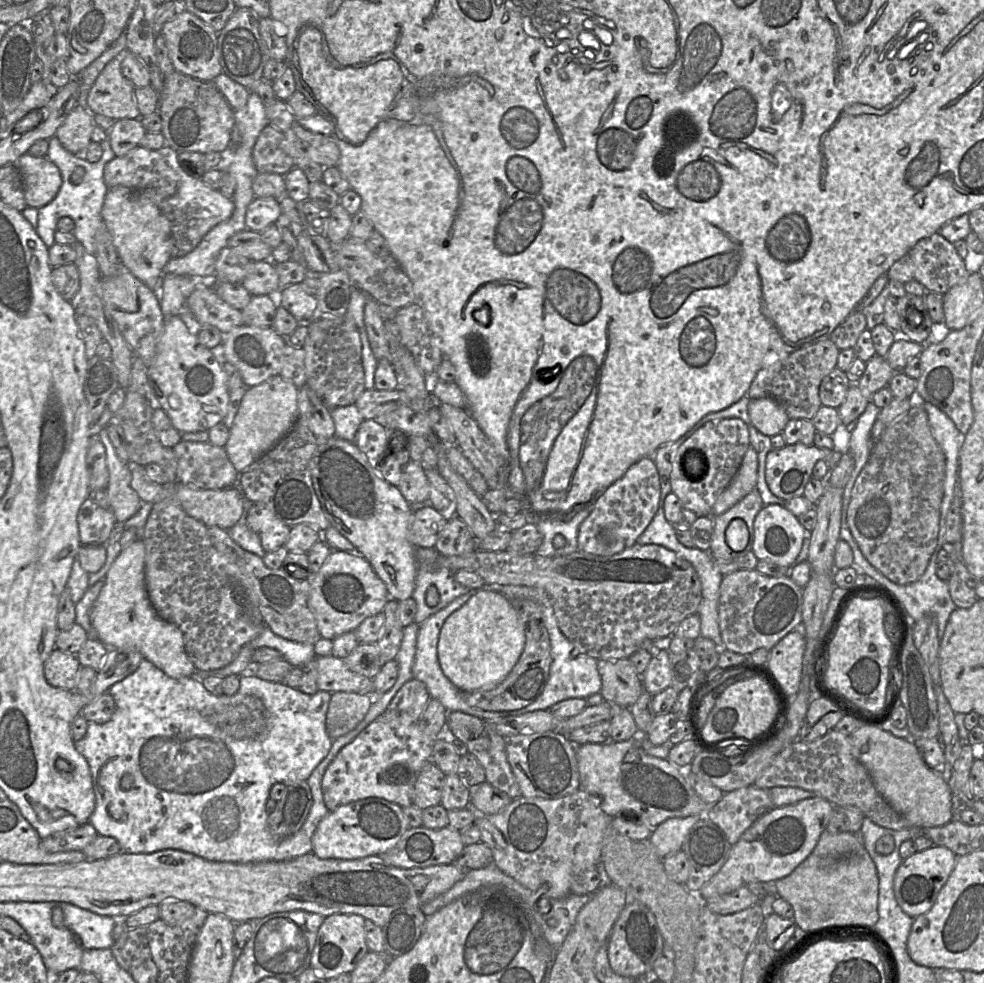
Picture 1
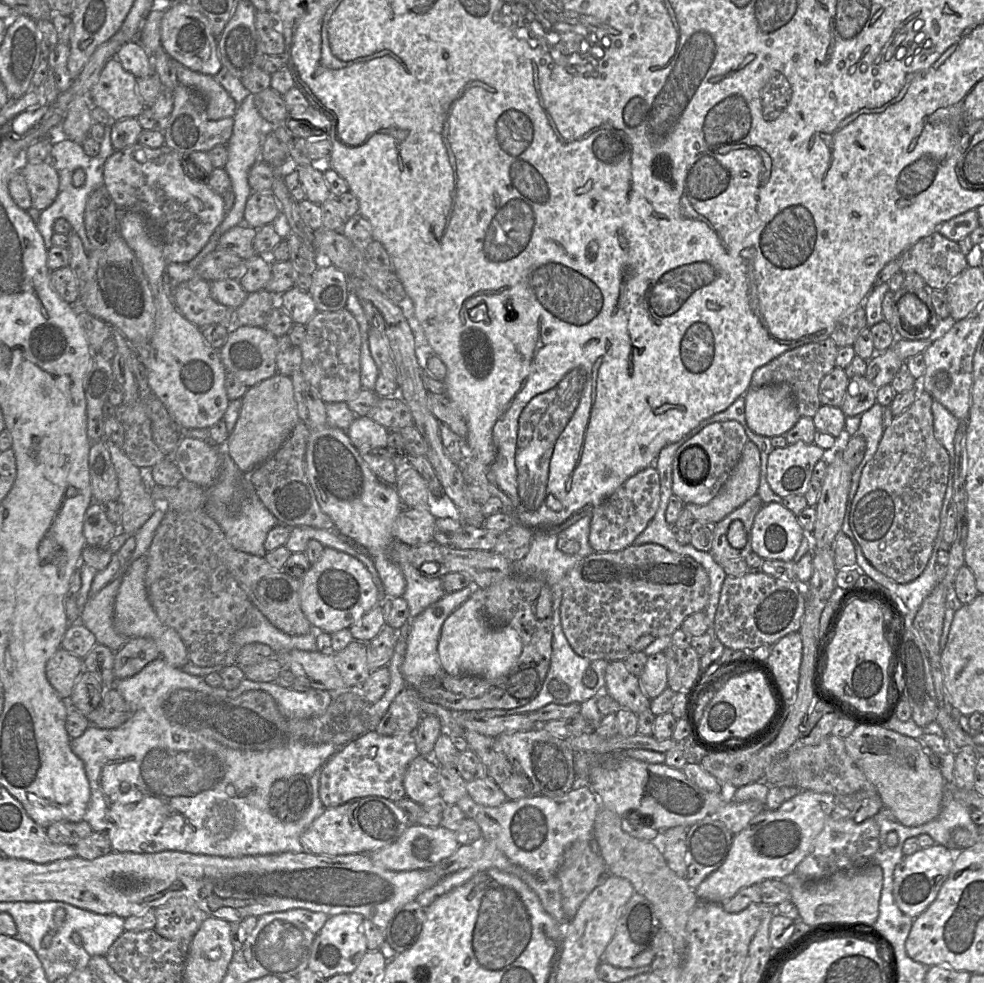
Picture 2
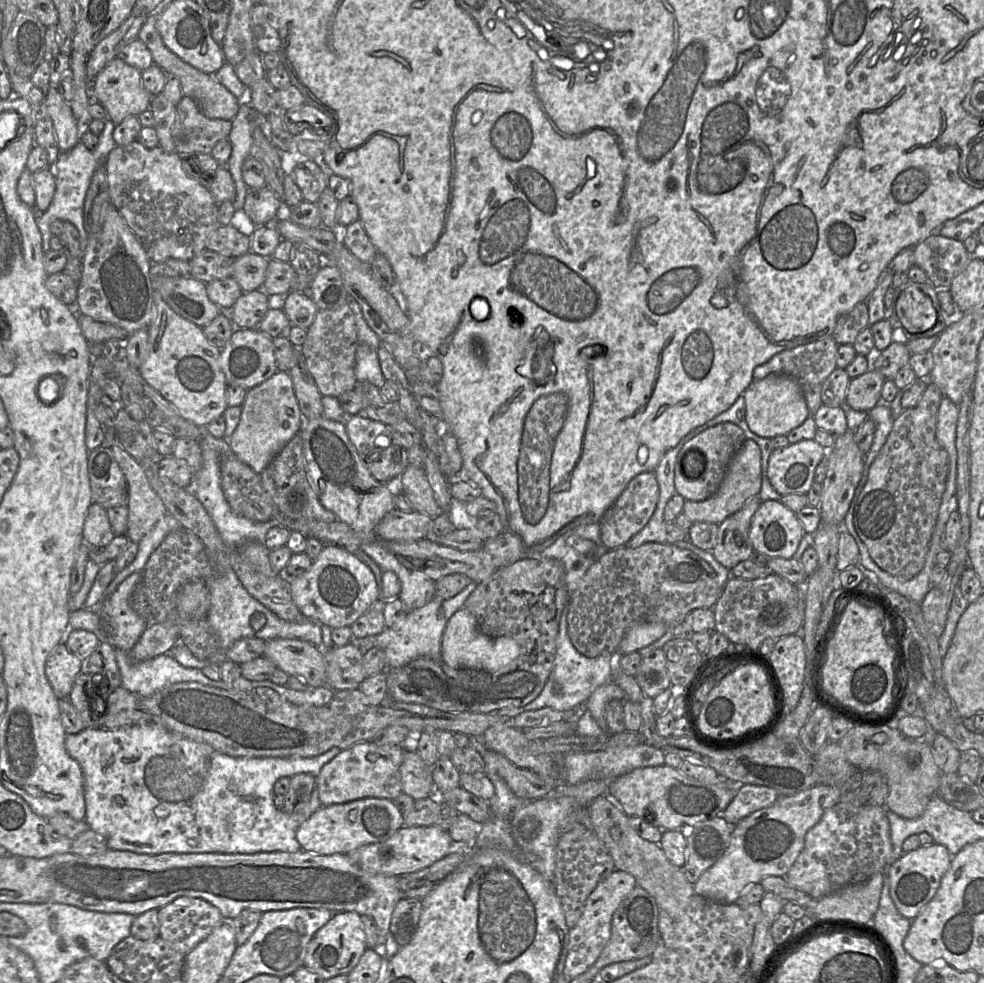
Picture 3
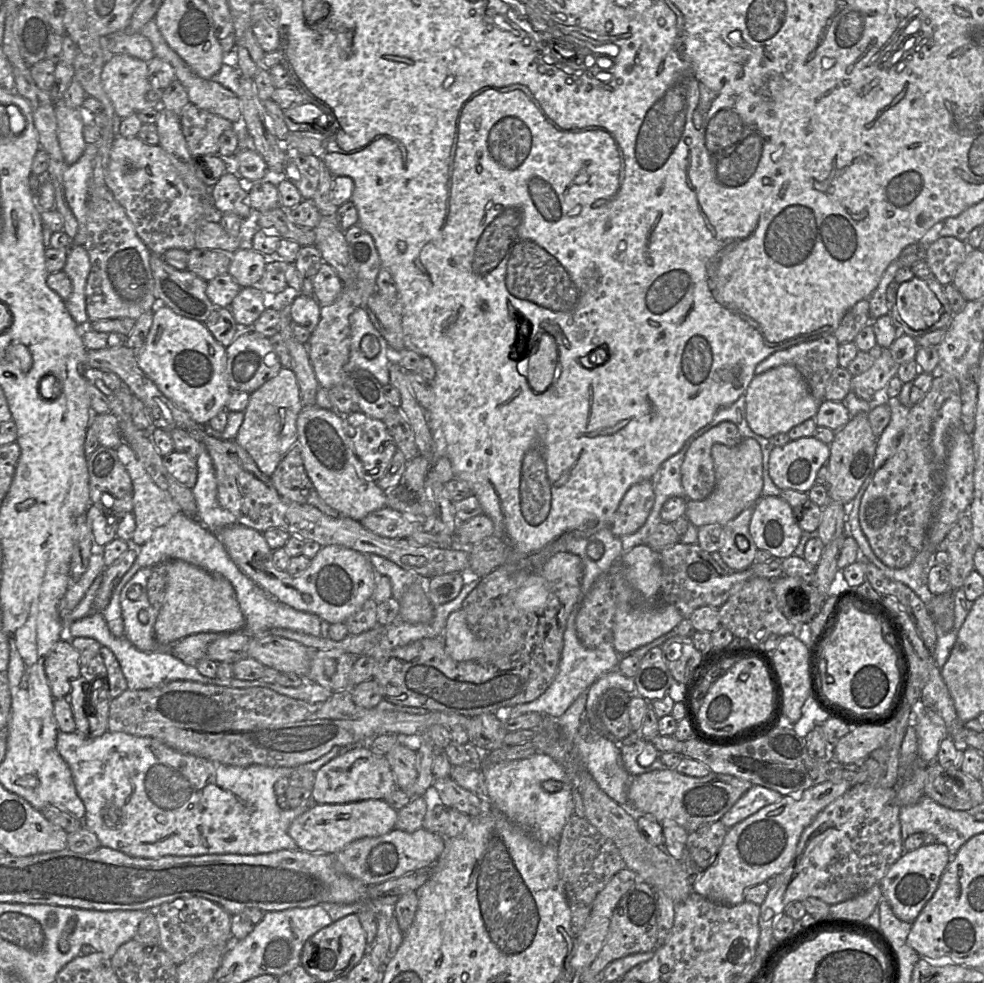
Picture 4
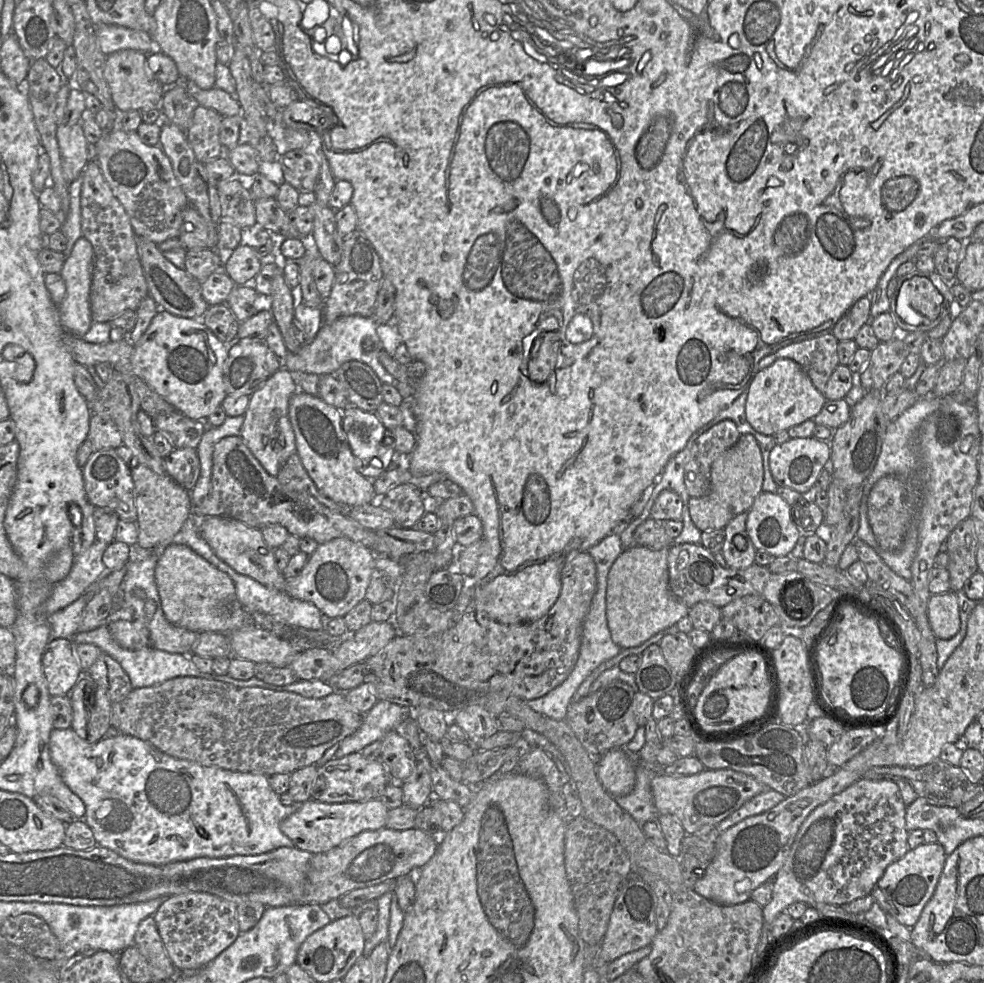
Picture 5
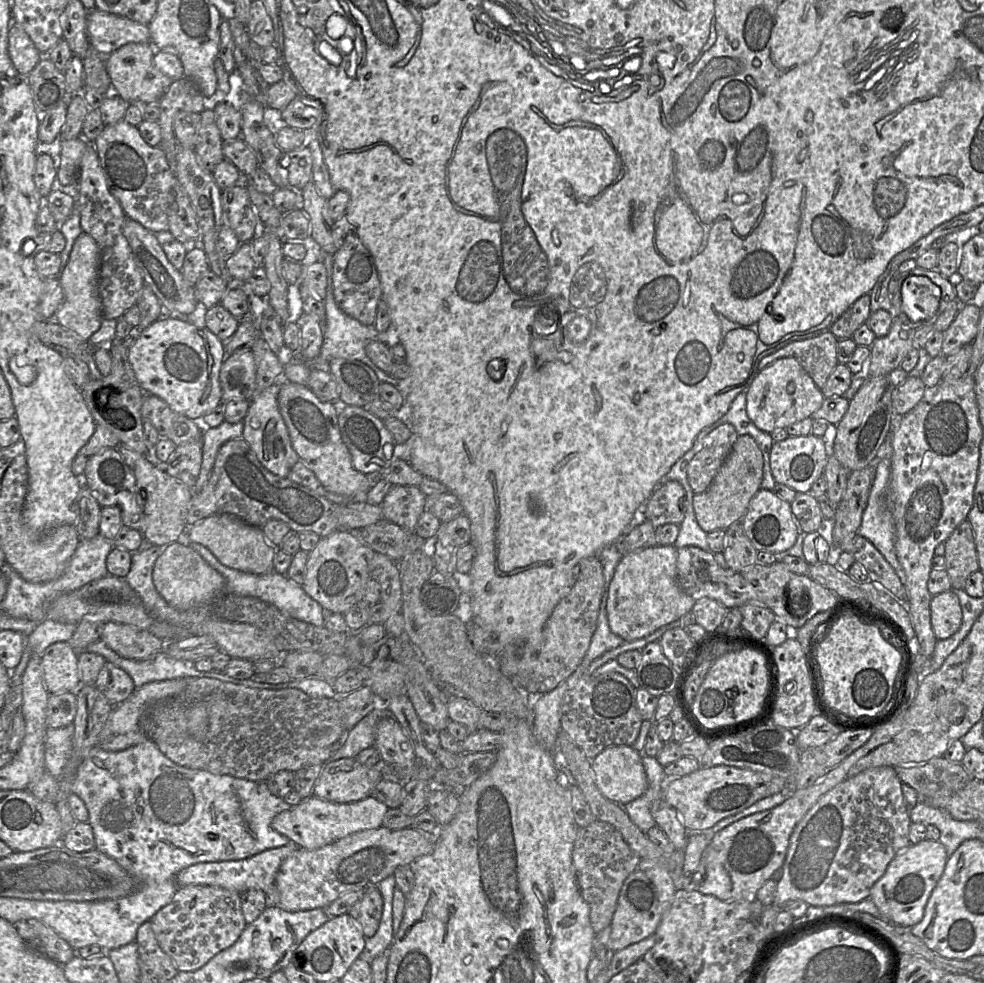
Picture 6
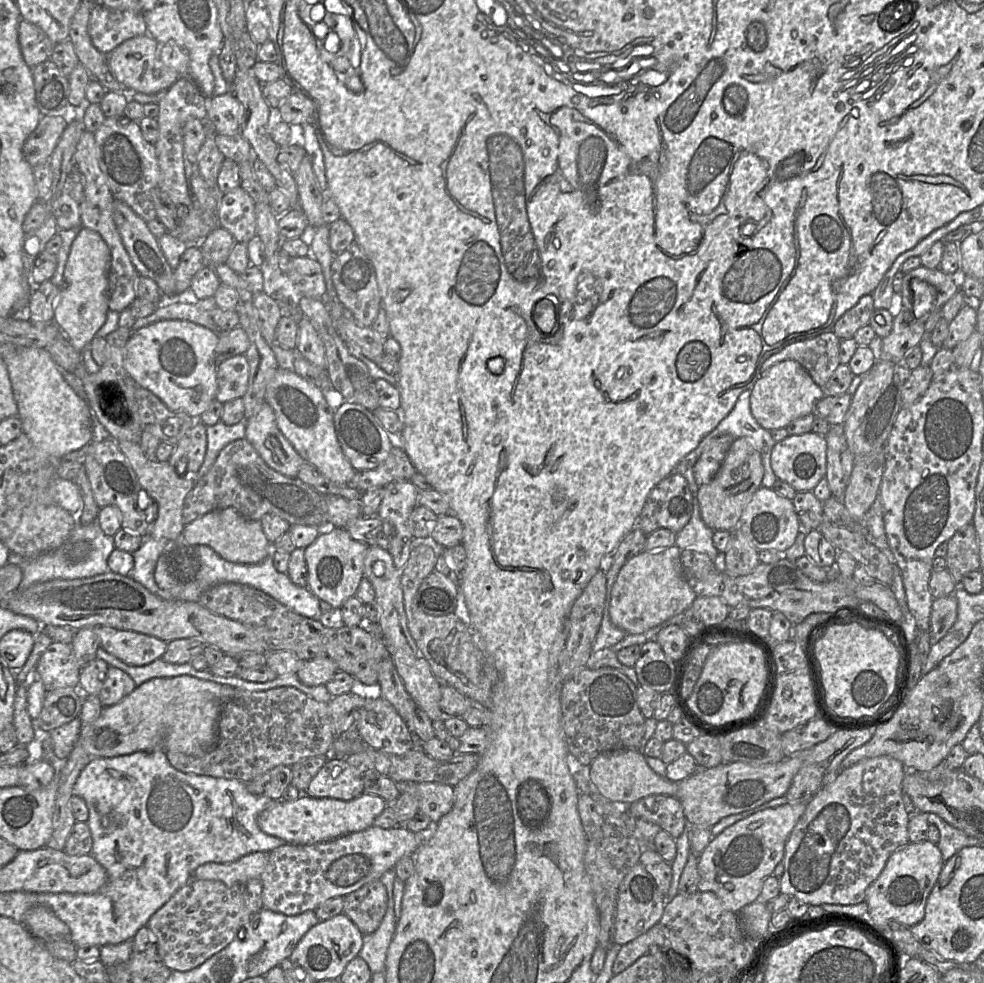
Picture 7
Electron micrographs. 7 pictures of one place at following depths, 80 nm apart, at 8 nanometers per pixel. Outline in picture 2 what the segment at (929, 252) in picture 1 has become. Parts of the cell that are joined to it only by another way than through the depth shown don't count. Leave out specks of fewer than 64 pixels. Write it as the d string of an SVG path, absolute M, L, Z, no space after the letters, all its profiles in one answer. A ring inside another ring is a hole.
M934 232L921 238L900 257L900 272L917 273L929 290L944 290L968 267L957 242Z

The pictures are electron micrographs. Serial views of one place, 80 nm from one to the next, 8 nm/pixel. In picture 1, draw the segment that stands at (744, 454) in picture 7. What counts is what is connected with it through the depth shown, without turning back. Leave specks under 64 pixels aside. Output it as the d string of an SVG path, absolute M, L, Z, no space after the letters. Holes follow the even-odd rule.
M750 446L743 457L737 473L717 498L708 517L715 517L726 512L754 488L757 488L757 475L758 457L755 449Z

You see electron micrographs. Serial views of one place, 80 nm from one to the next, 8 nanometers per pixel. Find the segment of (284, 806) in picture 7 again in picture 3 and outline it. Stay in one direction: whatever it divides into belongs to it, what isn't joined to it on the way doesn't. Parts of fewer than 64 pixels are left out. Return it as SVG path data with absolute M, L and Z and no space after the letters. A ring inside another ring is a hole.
M363 798L321 806L296 831L303 850L313 854L348 854L357 848L387 840L404 826L404 816L389 799Z

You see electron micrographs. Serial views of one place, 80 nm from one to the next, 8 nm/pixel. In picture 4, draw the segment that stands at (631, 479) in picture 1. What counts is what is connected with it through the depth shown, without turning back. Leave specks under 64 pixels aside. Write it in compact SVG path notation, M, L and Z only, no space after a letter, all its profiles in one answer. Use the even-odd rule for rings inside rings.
M652 480L632 485L623 496L609 528L618 537L634 533L648 518L655 501Z

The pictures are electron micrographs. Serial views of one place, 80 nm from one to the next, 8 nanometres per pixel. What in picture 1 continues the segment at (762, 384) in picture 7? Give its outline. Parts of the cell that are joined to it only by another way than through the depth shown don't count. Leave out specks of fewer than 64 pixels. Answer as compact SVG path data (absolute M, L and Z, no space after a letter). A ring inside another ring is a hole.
M773 398L750 399L748 413L755 428L769 437L782 433L790 419Z

